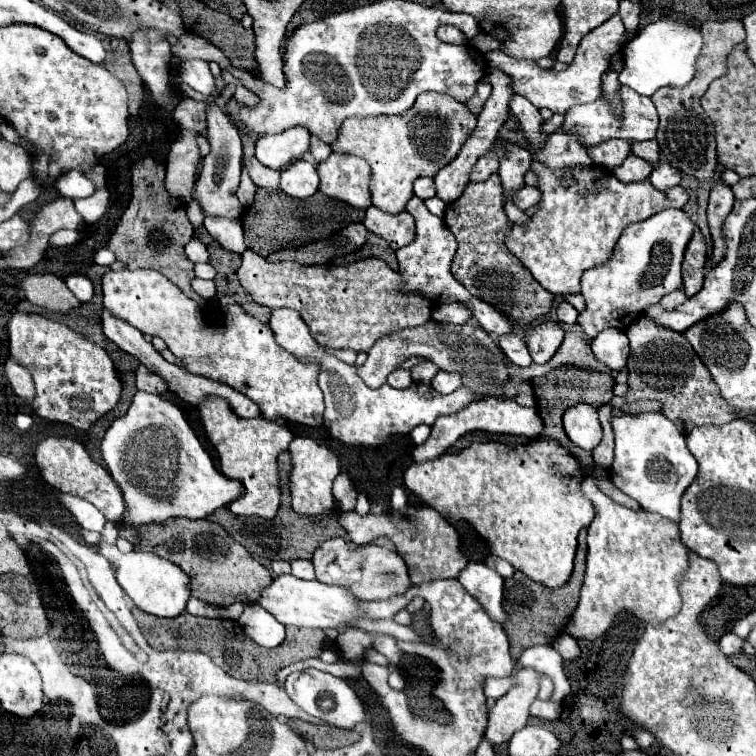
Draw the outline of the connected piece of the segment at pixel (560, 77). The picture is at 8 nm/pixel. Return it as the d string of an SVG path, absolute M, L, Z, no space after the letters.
M613 15L613 19L607 19L601 23L601 27L595 27L587 37L584 37L577 48L573 63L559 73L553 73L551 69L539 69L533 61L525 59L513 59L501 51L491 51L485 53L485 59L489 67L497 67L511 75L513 79L513 89L515 93L523 95L529 99L535 107L549 107L553 113L565 113L569 107L581 105L581 103L591 103L601 95L601 75L609 67L609 57L617 53L623 45L623 35L625 27L621 23L619 15Z

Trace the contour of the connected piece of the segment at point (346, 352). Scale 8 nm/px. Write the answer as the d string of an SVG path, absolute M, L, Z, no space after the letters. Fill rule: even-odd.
M323 347L327 353L331 353L331 355L335 355L337 359L341 359L341 361L345 361L345 363L353 363L355 361L355 357L357 357L357 353L353 351L353 349L329 349L329 347Z

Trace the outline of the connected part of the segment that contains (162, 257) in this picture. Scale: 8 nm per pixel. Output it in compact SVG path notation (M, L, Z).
M143 159L133 165L133 197L125 209L115 233L109 239L109 249L115 253L117 261L123 261L129 269L155 269L161 271L169 281L173 281L187 297L203 303L203 299L191 289L193 263L187 259L183 247L193 237L193 227L185 213L185 203L173 199L165 187L165 165L155 163L153 159Z

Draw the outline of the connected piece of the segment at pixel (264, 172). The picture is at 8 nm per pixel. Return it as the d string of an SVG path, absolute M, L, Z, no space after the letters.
M249 157L245 161L245 167L249 171L249 177L251 181L257 185L257 187L263 187L267 191L279 191L279 171L273 171L265 165L261 165L255 157Z

